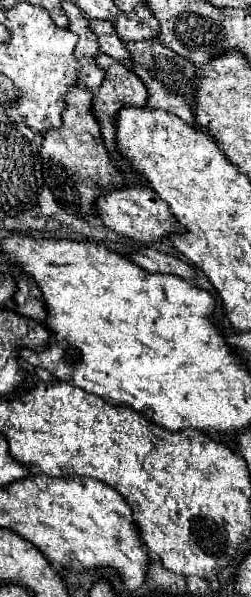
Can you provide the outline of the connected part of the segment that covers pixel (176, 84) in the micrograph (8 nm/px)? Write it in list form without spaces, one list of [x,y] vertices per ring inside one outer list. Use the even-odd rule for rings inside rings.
[[[139,40],[139,42],[127,42],[125,48],[131,54],[131,62],[133,62],[133,72],[143,80],[149,98],[147,98],[147,106],[149,108],[161,108],[169,114],[179,116],[181,120],[185,120],[187,124],[195,126],[195,116],[193,116],[193,94],[195,94],[195,86],[193,86],[193,78],[195,78],[195,64],[177,56],[173,50],[165,48],[163,44],[159,44],[157,40]]]

